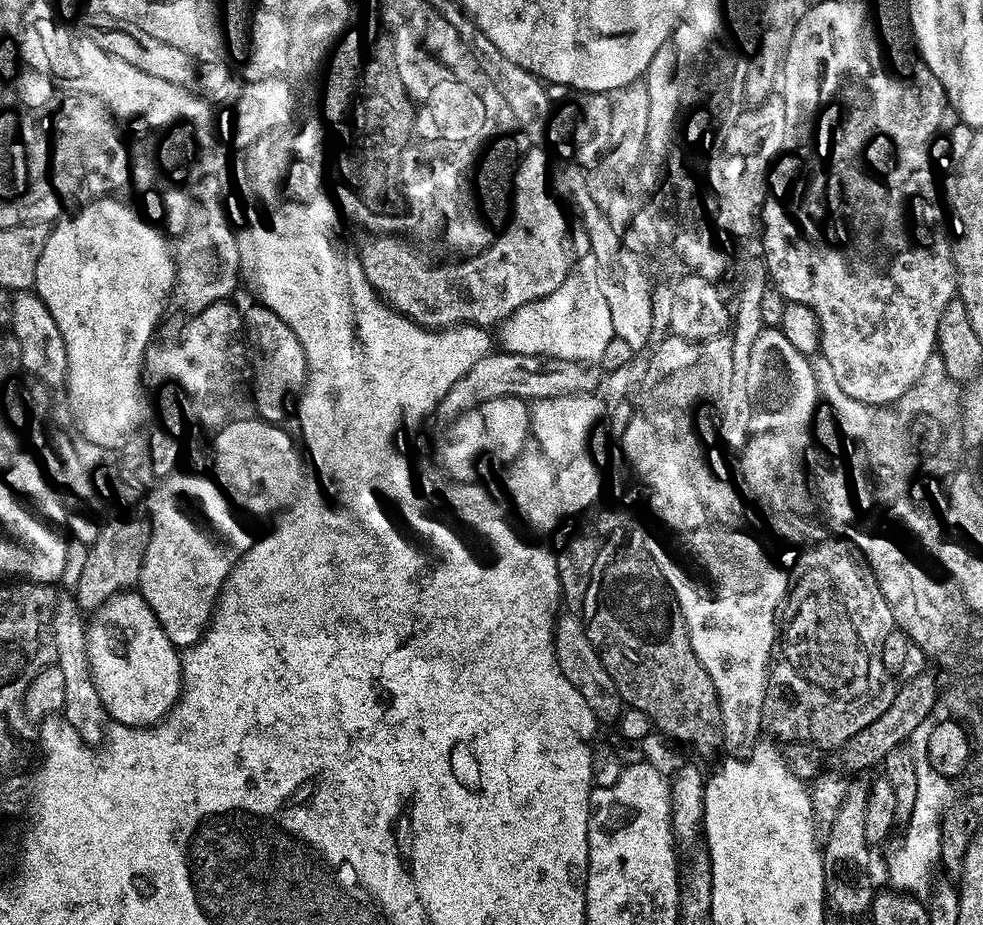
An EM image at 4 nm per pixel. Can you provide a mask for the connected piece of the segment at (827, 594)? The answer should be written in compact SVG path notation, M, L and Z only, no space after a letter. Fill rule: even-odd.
M823 540L803 549L797 555L800 557L792 572L790 568L790 587L782 608L783 620L778 628L772 666L768 670L762 724L765 729L768 727L770 735L777 736L772 738L784 740L785 745L806 742L832 754L846 746L850 738L862 734L866 726L874 726L874 722L890 710L898 684L882 662L882 650L886 638L890 638L897 627L876 577L862 563L853 545L843 544L840 540Z

